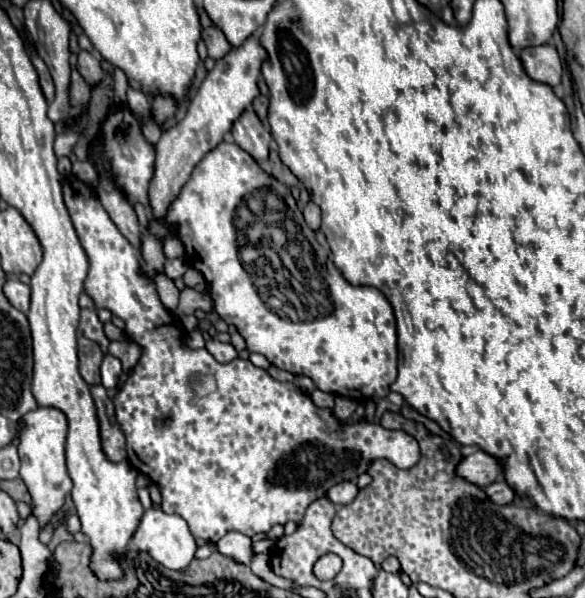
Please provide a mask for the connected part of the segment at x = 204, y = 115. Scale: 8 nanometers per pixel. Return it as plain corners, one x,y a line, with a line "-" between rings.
249,37
241,47
231,49
223,59
215,63
215,67
207,73
203,79
199,91
189,103
187,115
167,129
159,143
157,143
157,161
155,161
155,177
149,187
149,201
151,201
151,225
149,233
143,233
141,241
141,257
143,257
143,273
155,275
157,271
163,271
163,249
161,249
161,237
173,235
169,227
165,227
159,219
165,215
169,209
169,203
177,197
177,191
187,183
193,167
201,161
201,157
217,147
223,141
223,135
231,131
233,121
245,111
247,105
259,95
257,87
257,77
261,73
261,63
265,61
265,49
261,47
257,37

